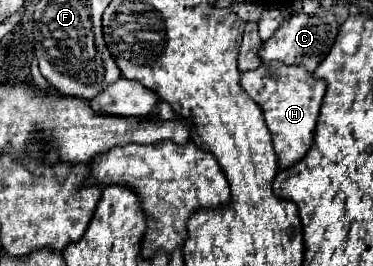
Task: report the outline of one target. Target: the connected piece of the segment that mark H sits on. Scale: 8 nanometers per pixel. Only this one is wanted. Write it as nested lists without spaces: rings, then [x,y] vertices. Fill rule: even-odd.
[[[260,64],[256,70],[242,72],[242,88],[246,94],[262,108],[266,126],[274,138],[274,150],[280,168],[290,168],[300,162],[314,142],[314,130],[320,114],[320,104],[324,100],[326,84],[316,80],[304,66],[286,64]]]

